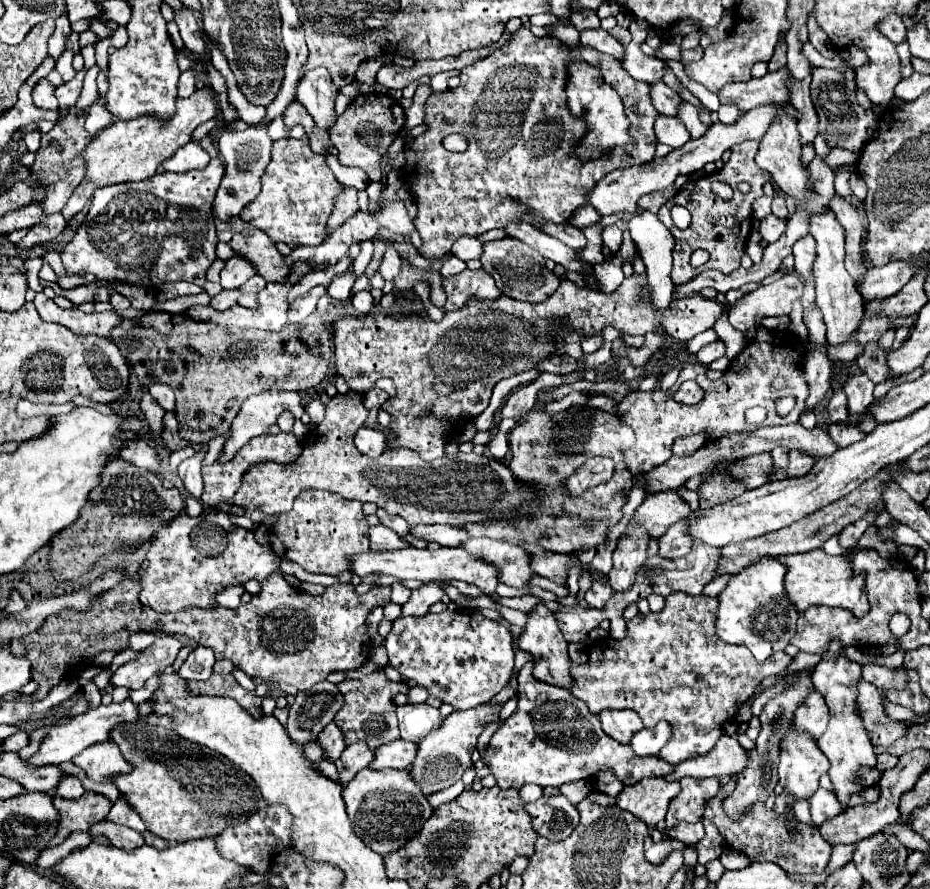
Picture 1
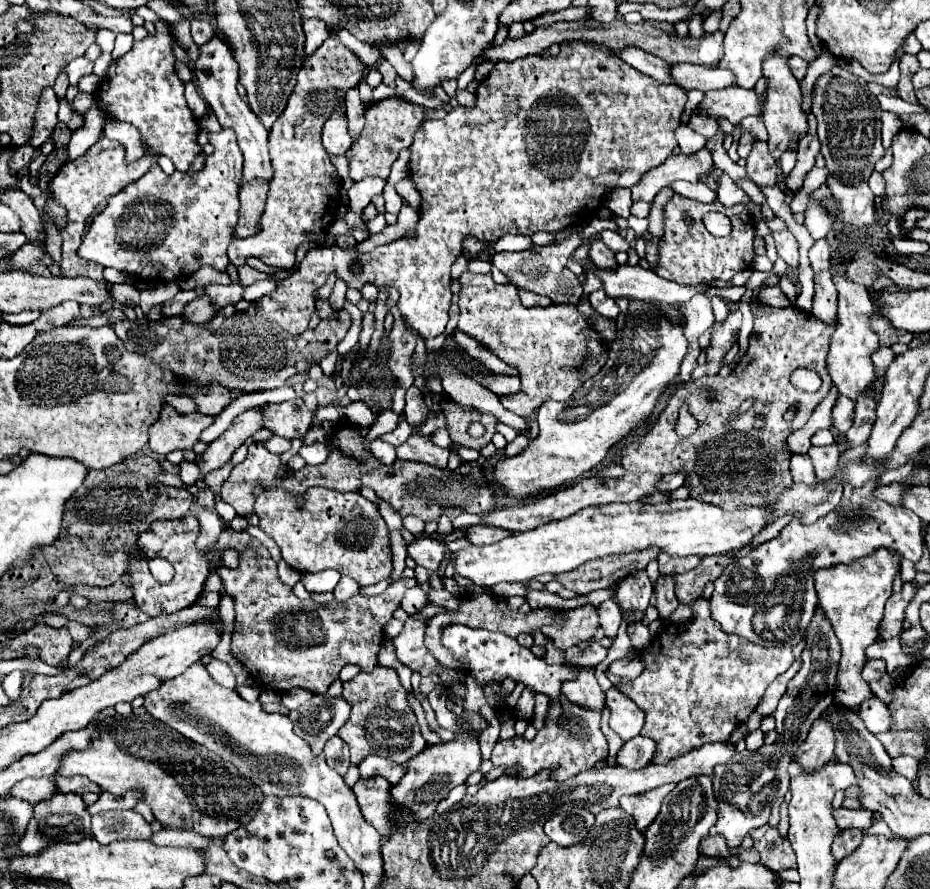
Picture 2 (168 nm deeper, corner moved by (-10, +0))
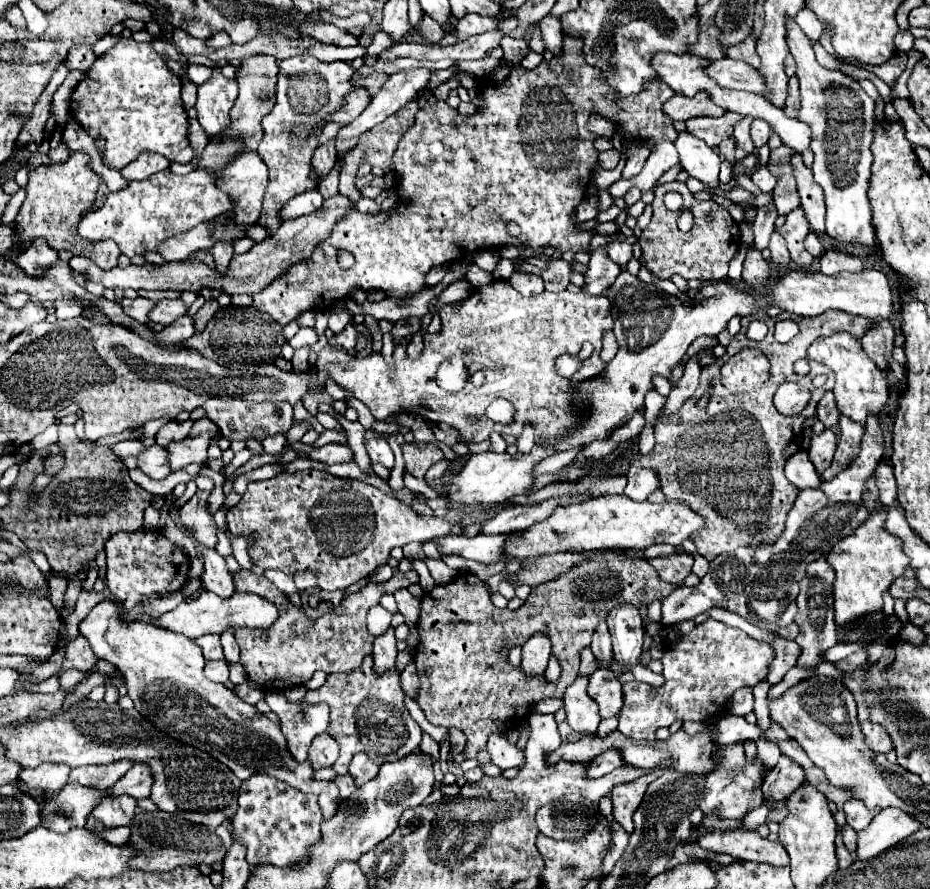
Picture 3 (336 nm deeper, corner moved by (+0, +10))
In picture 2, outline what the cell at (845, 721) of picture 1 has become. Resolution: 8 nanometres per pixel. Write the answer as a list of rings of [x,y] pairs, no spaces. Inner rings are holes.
[[[876,550],[860,560],[852,560],[850,564],[836,564],[832,568],[818,570],[814,574],[818,608],[832,622],[836,638],[840,642],[842,658],[836,674],[836,690],[834,704],[840,710],[858,712],[864,700],[874,698],[870,684],[862,678],[862,668],[866,664],[866,648],[878,638],[876,628],[882,620],[884,604],[892,594],[892,580],[900,568],[900,556],[890,550]]]

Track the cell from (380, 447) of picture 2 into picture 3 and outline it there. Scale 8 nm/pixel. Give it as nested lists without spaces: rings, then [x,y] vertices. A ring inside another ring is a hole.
[[[372,438],[366,442],[366,450],[368,450],[368,456],[372,462],[378,462],[388,470],[394,468],[394,452],[386,440]]]

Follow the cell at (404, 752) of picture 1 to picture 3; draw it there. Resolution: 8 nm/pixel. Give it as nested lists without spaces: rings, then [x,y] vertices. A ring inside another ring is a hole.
[[[356,754],[348,766],[348,772],[354,778],[356,786],[362,786],[378,774],[378,766],[370,758],[366,758],[366,754]]]

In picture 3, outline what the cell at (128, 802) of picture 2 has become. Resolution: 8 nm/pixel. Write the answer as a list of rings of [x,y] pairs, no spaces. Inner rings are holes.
[[[134,764],[114,786],[114,796],[120,796],[120,794],[128,794],[136,800],[140,798],[148,798],[150,796],[150,788],[152,788],[152,774],[150,774],[150,768],[148,766],[142,766],[142,764]]]

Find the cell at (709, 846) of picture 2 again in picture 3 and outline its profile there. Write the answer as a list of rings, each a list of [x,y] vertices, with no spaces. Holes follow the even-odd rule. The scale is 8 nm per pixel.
[[[708,830],[698,836],[698,844],[710,852],[730,854],[736,860],[766,862],[772,866],[788,866],[786,848],[776,840],[770,842],[750,830]]]

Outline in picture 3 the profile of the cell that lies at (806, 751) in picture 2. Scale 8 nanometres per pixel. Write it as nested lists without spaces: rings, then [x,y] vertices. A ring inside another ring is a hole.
[[[782,756],[774,770],[762,782],[762,794],[768,802],[780,802],[788,798],[804,782],[804,770],[798,762]]]

